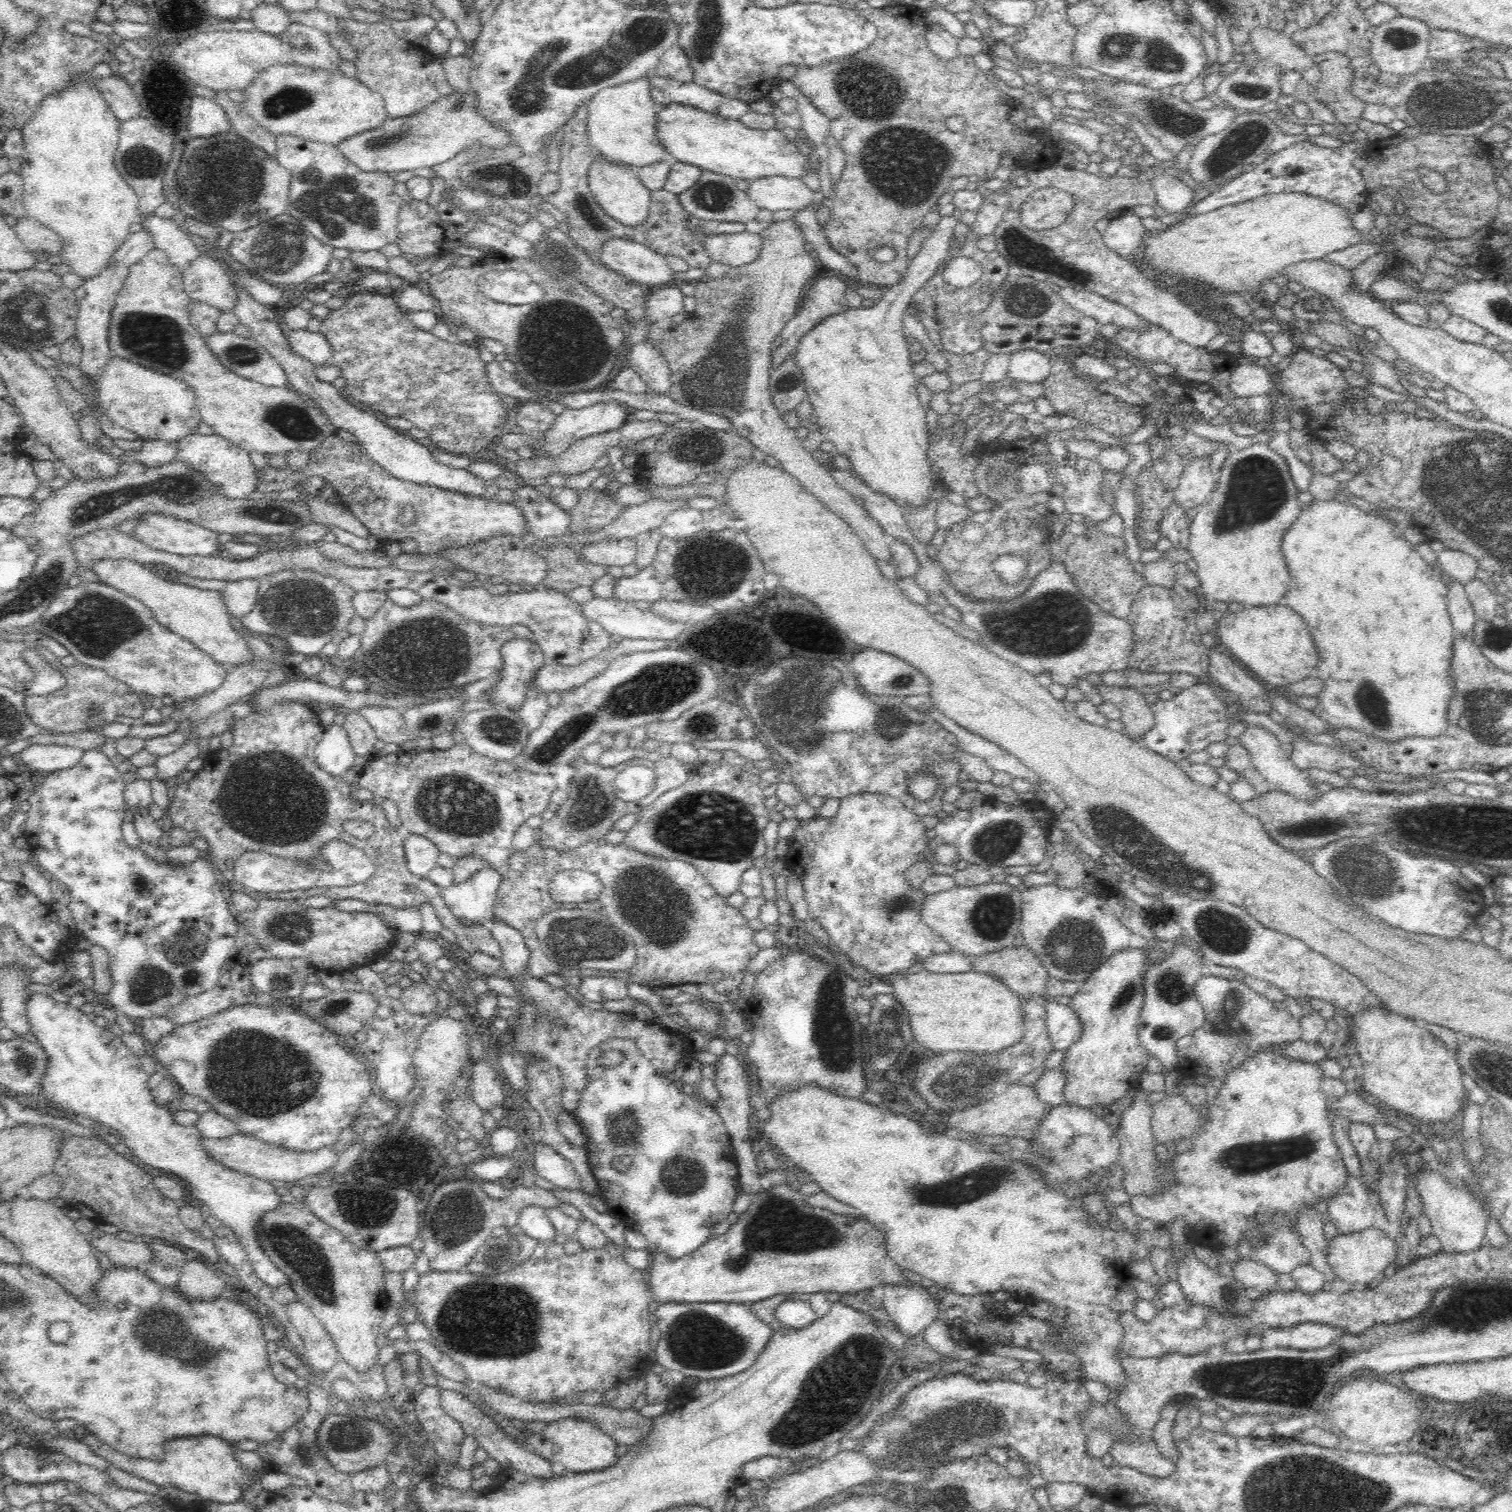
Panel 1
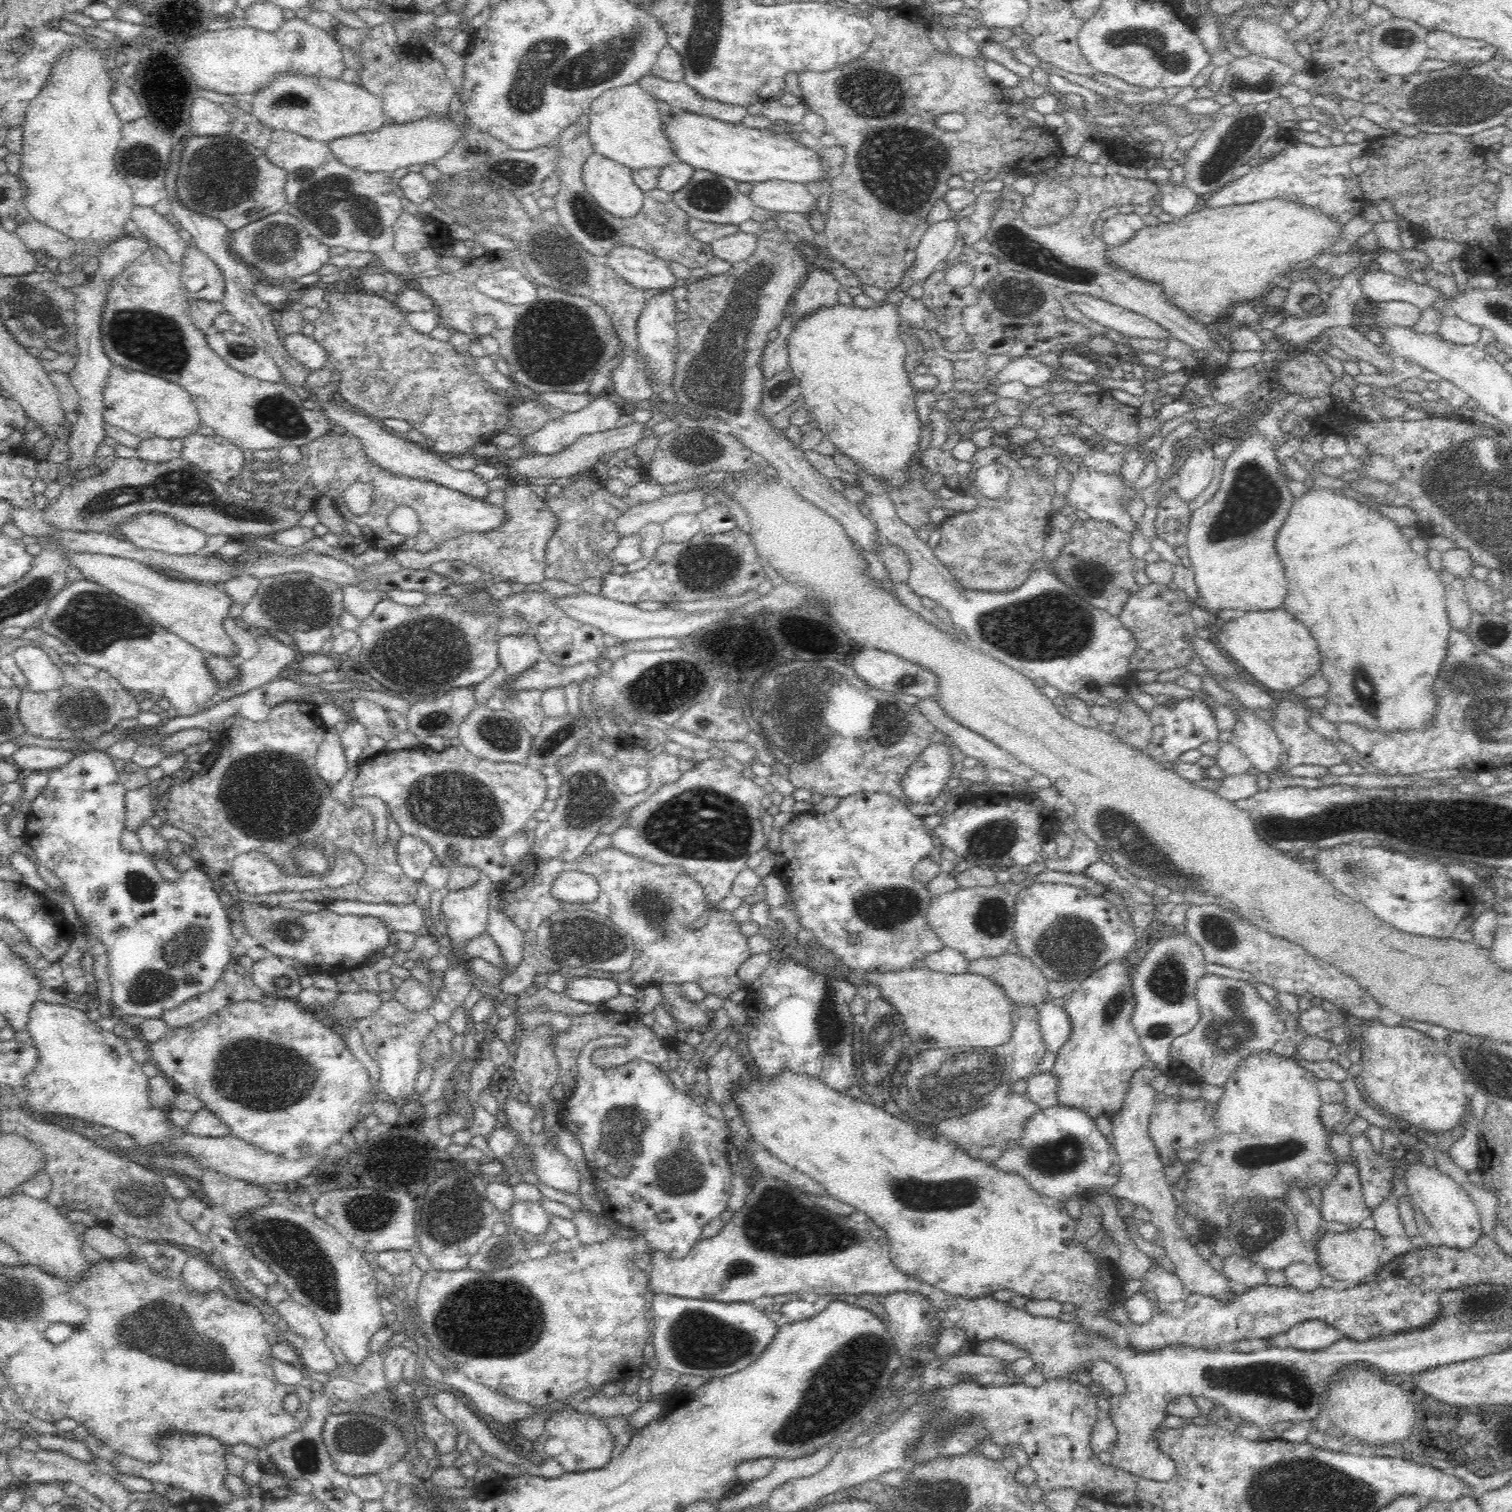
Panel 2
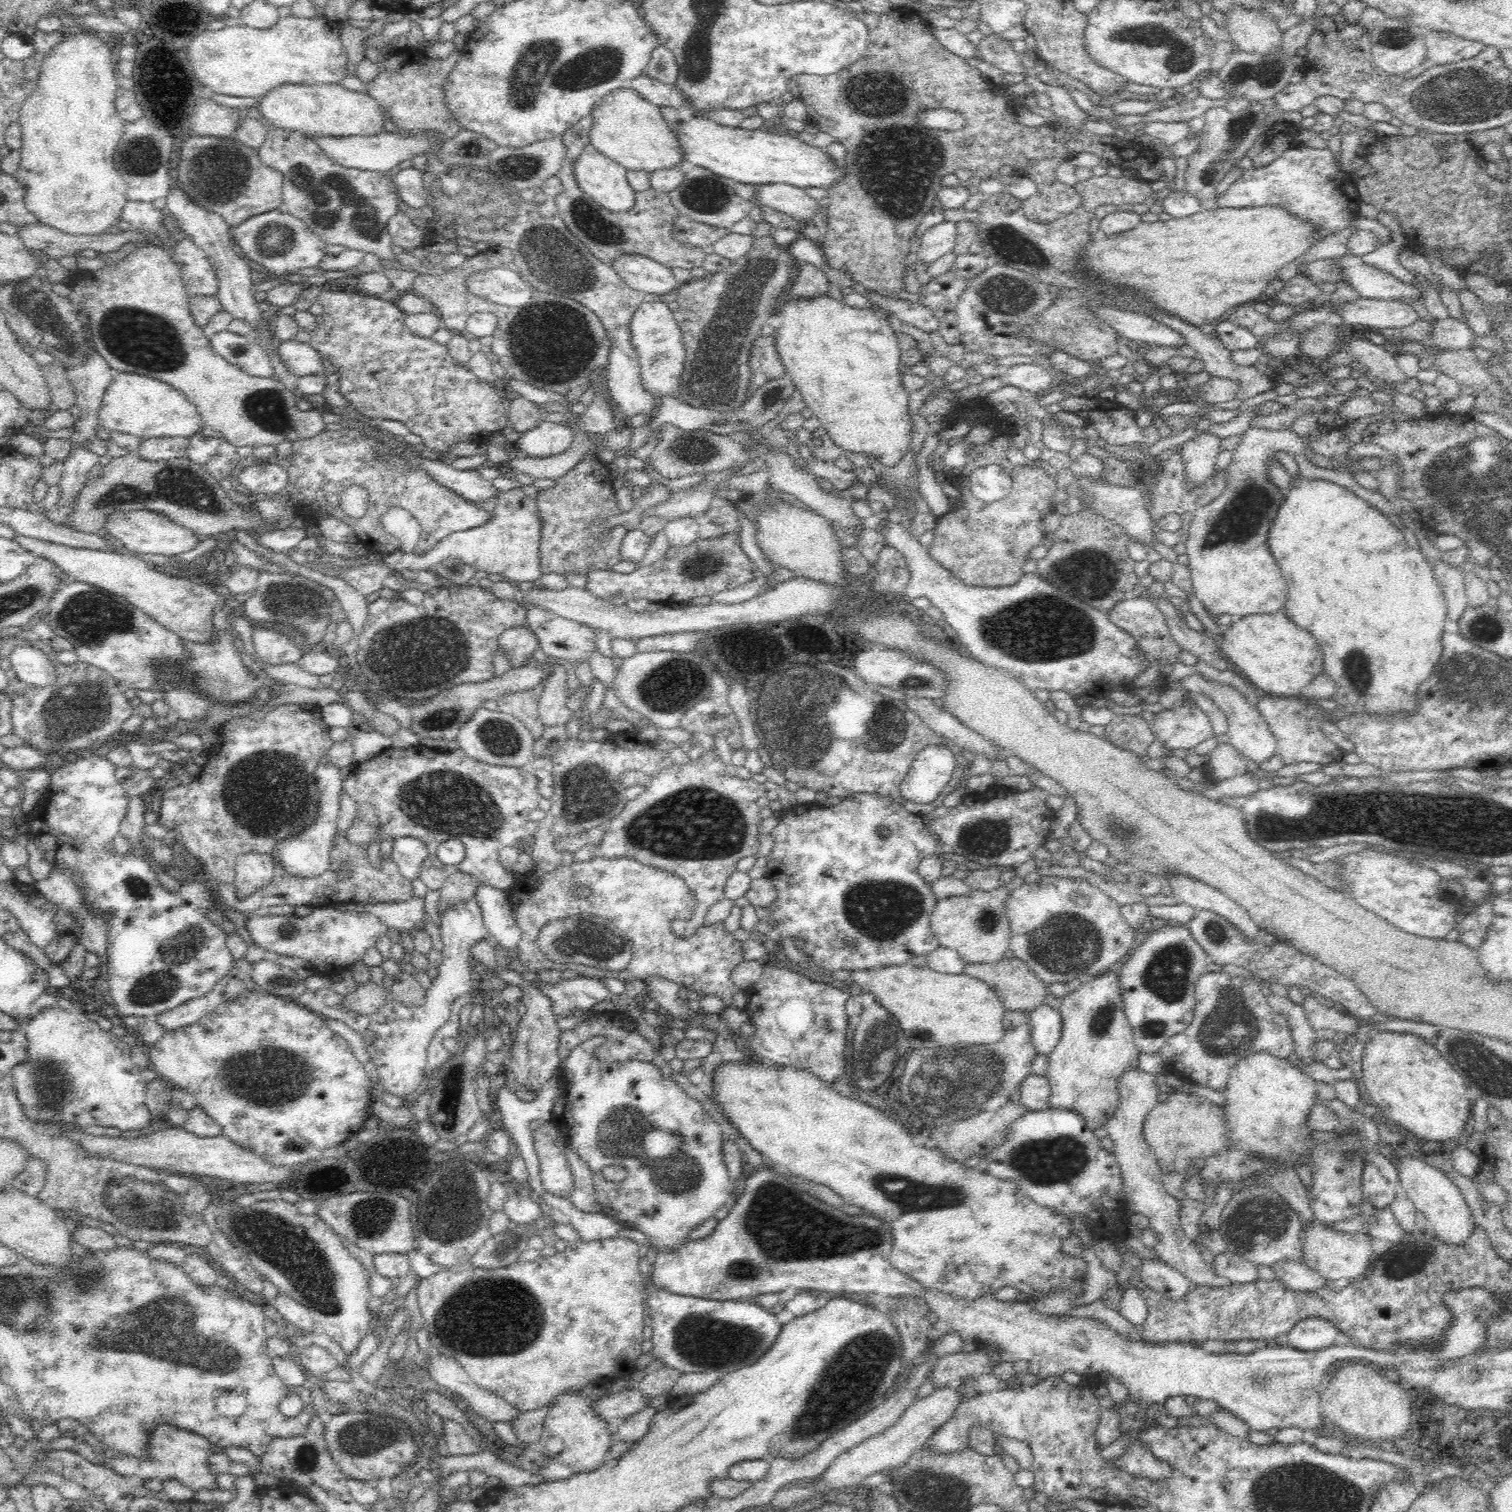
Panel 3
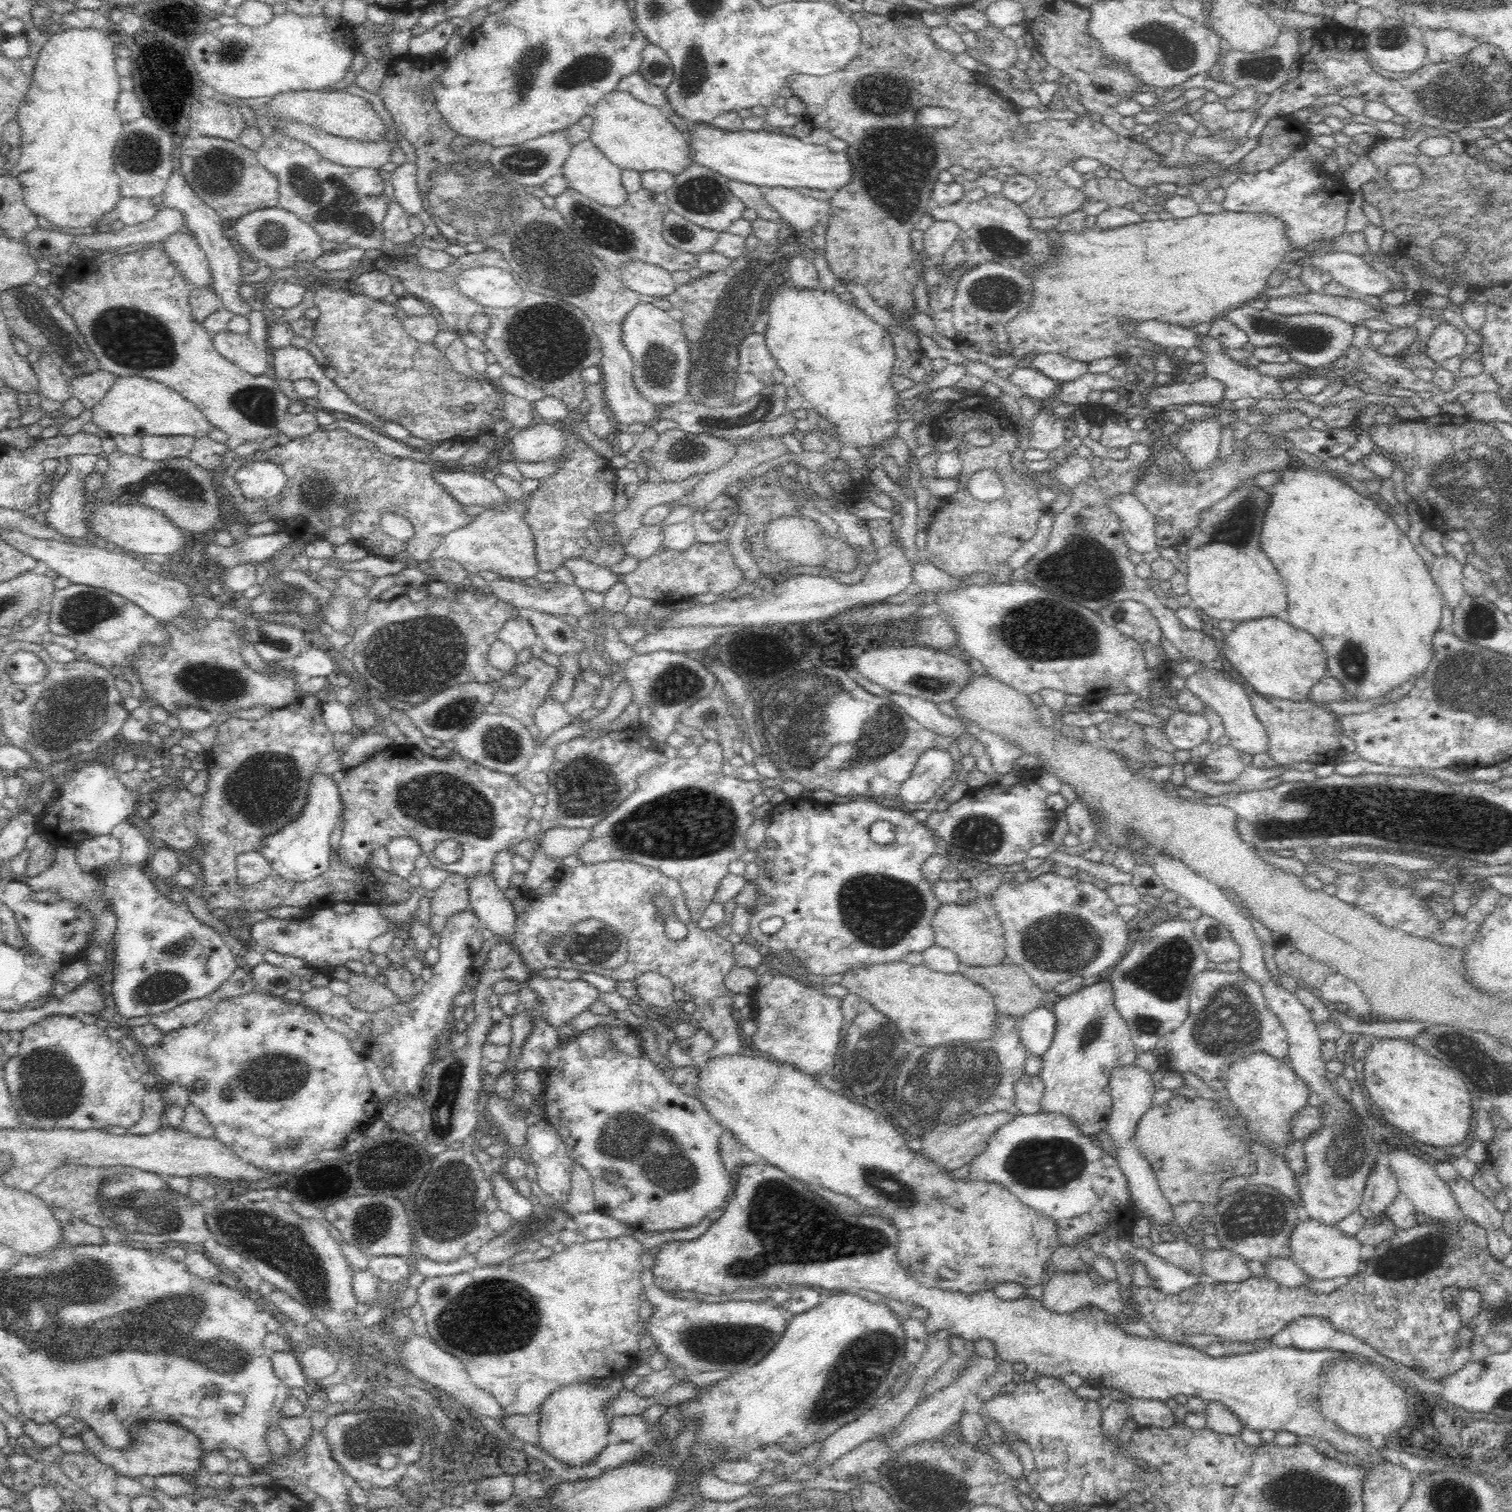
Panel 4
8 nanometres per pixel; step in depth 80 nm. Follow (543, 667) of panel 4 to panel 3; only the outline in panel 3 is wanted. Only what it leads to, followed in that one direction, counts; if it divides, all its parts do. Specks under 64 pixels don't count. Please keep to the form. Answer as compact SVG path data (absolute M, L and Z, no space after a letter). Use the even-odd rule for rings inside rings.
M536 686L531 690L516 692L498 699L499 711L514 716L531 733L536 740L543 732L542 721L538 713L538 704L543 694L544 686Z

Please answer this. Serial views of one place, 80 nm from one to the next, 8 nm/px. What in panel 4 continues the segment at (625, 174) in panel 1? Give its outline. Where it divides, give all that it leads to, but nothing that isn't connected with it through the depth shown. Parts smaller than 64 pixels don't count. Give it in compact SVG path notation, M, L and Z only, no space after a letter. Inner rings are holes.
M588 138L571 149L562 173L570 188L577 190L585 197L591 198L593 202L600 204L604 209L611 210L620 208L628 202L630 192L623 188L622 171L619 166L612 164Z

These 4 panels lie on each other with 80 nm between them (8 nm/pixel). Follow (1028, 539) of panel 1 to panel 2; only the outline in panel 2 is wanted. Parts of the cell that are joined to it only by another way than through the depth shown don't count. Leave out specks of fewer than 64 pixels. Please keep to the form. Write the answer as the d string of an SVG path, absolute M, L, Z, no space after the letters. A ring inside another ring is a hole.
M991 445L990 447L984 448L984 449L978 449L976 451L976 454L969 460L972 465L972 472L976 472L979 468L982 468L982 466L986 466L990 463L998 463L1000 465L1007 466L1010 469L1010 480L1008 482L1008 493L1006 498L992 502L983 502L982 501L982 494L980 492L977 492L975 489L970 491L970 495L973 494L973 496L976 497L976 499L980 500L980 505L978 509L973 511L966 511L958 513L956 516L953 516L951 519L948 519L941 528L941 540L940 543L933 548L934 554L936 555L936 558L950 571L950 574L962 585L962 588L966 590L976 591L976 592L992 592L992 593L1003 593L1003 592L1010 592L1016 589L1019 589L1020 586L1024 584L1024 582L1027 581L1028 576L1030 576L1036 568L1033 567L1033 564L1035 562L1038 562L1039 560L1043 560L1046 558L1044 554L1044 542L1046 542L1046 537L1049 535L1050 531L1050 518L1052 515L1051 511L1051 504L1052 500L1056 497L1055 489L1053 482L1046 479L1046 477L1038 477L1036 473L1032 470L1027 470L1023 468L1021 465L1016 463L1016 460L1014 460L1012 457L1008 455L1007 449L1001 449L998 446ZM1004 560L1011 560L1011 564L1013 564L1011 567L1003 567L1002 564L1004 564Z

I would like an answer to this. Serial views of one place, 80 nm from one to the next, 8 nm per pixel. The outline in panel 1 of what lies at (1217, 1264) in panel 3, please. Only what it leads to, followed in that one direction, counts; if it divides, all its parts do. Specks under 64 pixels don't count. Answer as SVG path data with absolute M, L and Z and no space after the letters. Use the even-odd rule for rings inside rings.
M1241 1258L1232 1262L1232 1268L1234 1269L1233 1278L1235 1280L1257 1290L1262 1295L1269 1295L1274 1291L1282 1292L1278 1284L1279 1273L1265 1264L1252 1259Z

